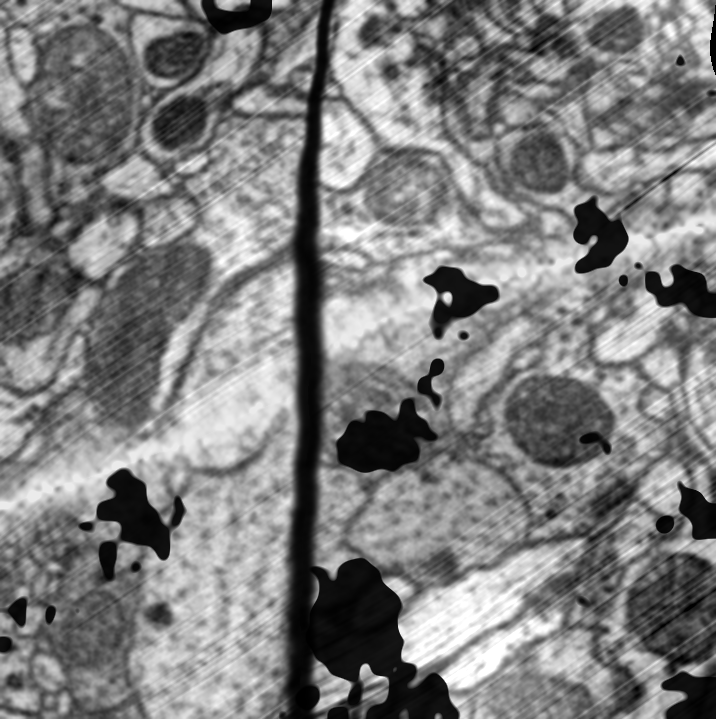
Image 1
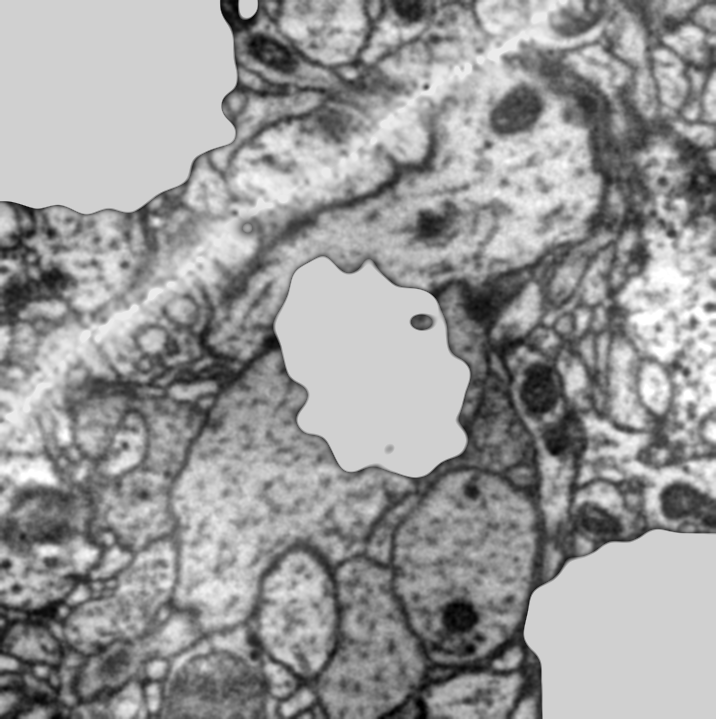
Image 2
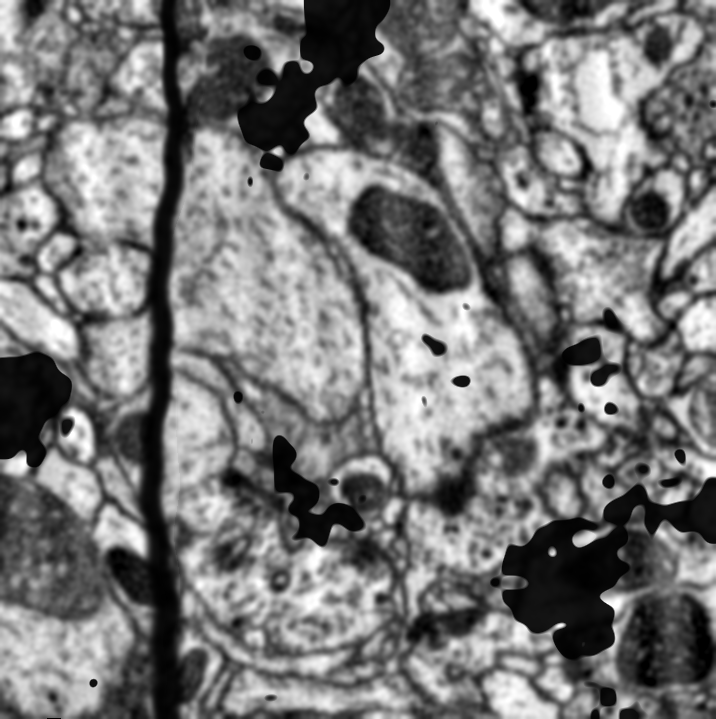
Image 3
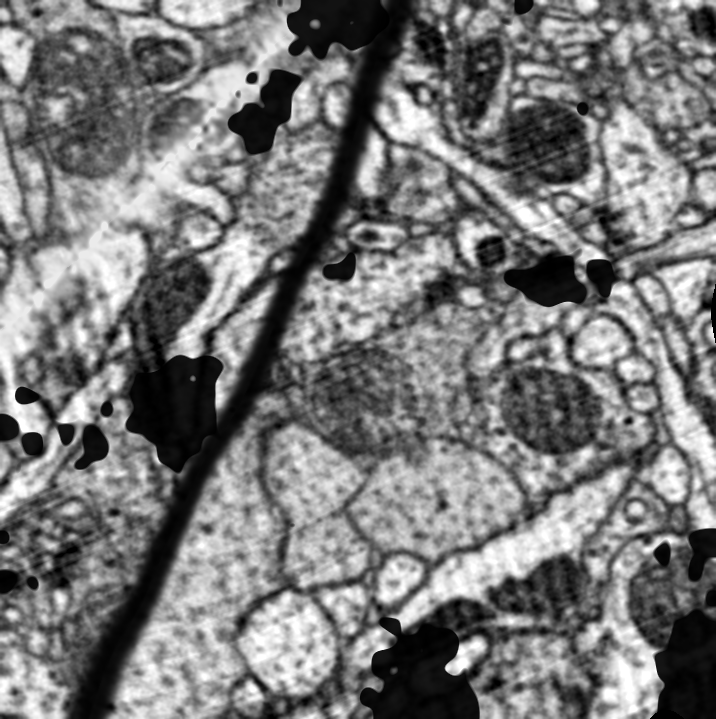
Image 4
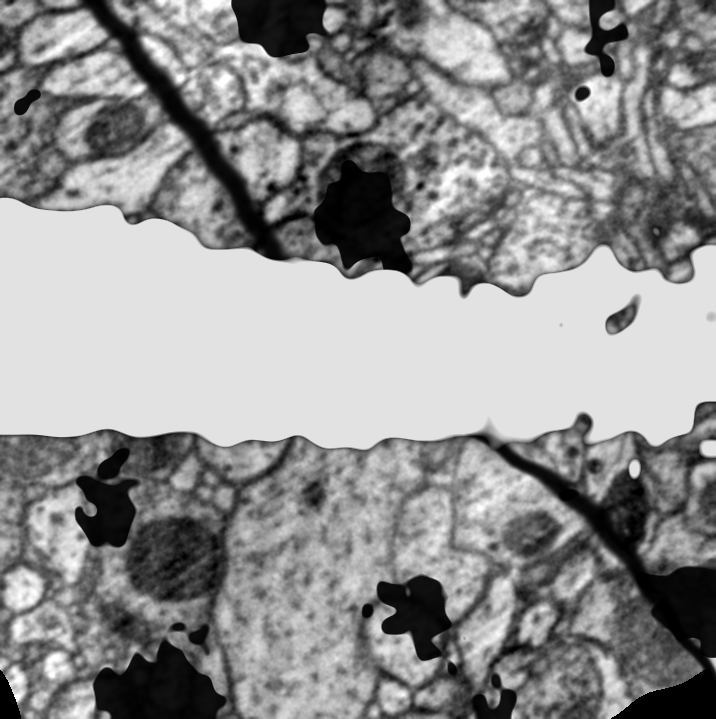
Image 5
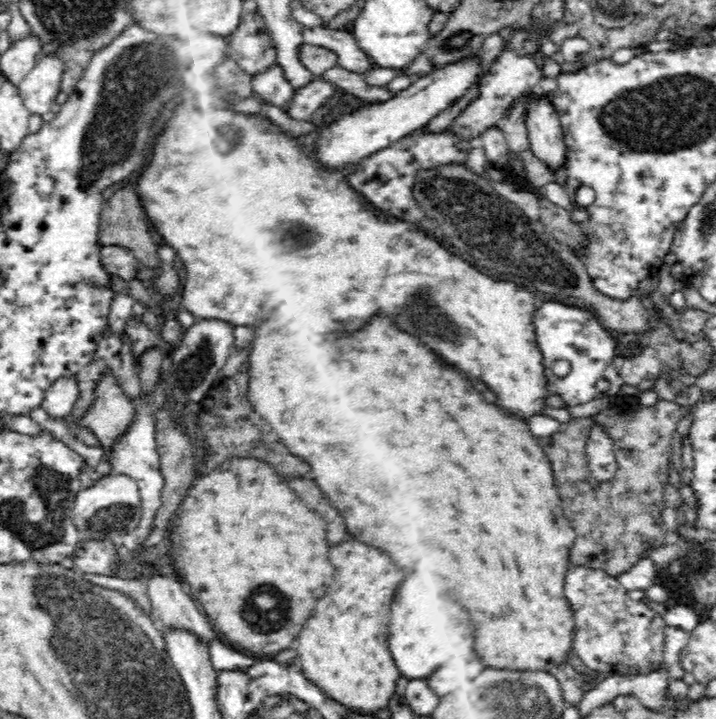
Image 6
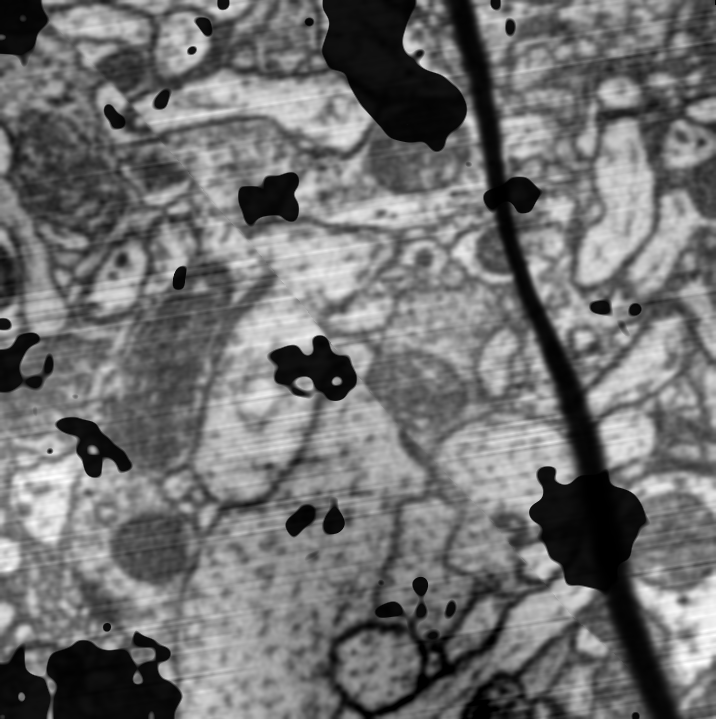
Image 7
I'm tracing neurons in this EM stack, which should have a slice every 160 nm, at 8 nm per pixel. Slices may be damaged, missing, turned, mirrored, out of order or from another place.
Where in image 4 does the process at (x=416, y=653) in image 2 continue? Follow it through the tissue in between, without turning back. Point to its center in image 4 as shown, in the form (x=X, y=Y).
(x=309, y=478)

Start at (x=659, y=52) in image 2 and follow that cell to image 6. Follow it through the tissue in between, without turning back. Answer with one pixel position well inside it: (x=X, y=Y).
(x=38, y=89)

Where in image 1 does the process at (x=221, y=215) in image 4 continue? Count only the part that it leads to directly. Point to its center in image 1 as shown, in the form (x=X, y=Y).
(x=138, y=179)

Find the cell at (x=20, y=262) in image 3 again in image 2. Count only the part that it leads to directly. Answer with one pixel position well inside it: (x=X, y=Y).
(x=216, y=711)

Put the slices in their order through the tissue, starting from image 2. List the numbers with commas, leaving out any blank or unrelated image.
2, 6, 3, 5, 7, 1, 4

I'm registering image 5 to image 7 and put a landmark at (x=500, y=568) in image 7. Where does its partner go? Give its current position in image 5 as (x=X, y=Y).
(x=495, y=529)

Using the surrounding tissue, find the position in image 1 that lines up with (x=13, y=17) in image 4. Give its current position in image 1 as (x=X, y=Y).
(x=17, y=9)

